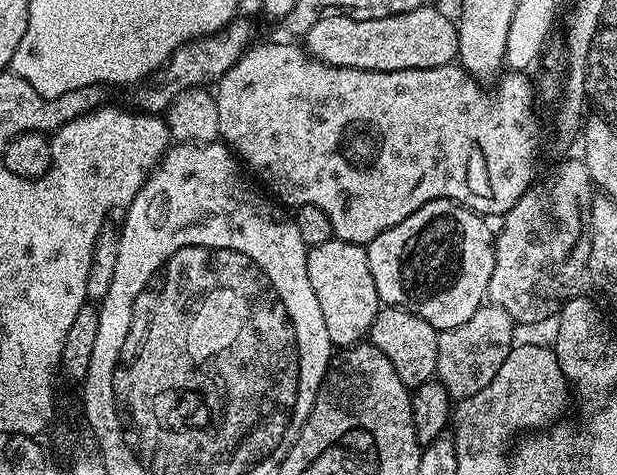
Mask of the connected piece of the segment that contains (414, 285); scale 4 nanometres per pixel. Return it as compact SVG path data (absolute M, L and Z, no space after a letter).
M434 200L409 214L409 218L397 222L397 226L377 234L366 249L373 286L377 286L380 301L387 306L409 309L425 318L425 322L436 330L461 326L461 322L483 307L489 278L493 278L495 236L493 228L486 223L490 224L480 213L456 204L454 200Z

